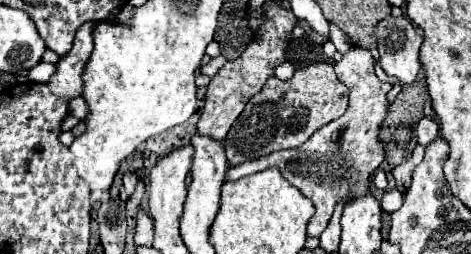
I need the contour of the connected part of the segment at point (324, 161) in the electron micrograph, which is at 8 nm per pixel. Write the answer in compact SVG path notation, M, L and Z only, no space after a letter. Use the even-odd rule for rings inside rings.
M352 46L342 56L342 60L334 64L338 80L350 90L348 110L340 118L318 128L300 148L278 150L278 152L272 152L258 160L248 160L238 166L230 166L226 172L226 180L238 180L242 176L256 174L260 170L278 166L282 176L292 186L296 186L306 198L312 200L316 214L308 222L308 236L320 236L328 226L328 220L334 212L336 202L340 198L360 196L360 194L364 194L366 188L370 190L370 176L384 160L384 148L378 142L378 128L388 110L386 94L390 92L392 84L378 80L376 72L374 72L374 64L376 64L376 60L372 58L372 54L368 50ZM348 182L368 182L368 186L362 184L362 186L354 188Z

